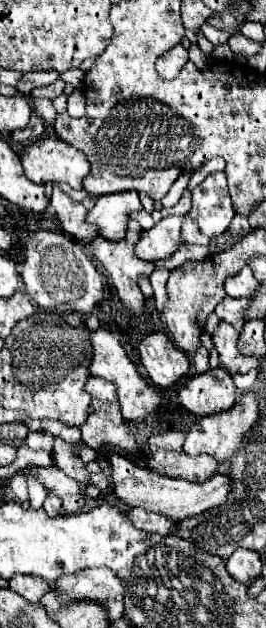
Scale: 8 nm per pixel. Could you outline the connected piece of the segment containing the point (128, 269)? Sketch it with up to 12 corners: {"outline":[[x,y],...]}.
{"outline":[[137,221],[127,223],[121,241],[93,239],[93,257],[103,265],[127,309],[141,315],[139,275],[153,263],[135,255],[141,235]]}

